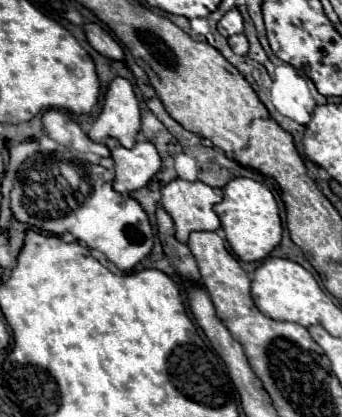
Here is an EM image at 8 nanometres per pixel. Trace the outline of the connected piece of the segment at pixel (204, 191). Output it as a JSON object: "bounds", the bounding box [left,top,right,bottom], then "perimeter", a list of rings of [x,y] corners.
{"bounds":[160,178,222,242],"perimeter":[[[176,178],[162,188],[160,206],[172,216],[172,220],[176,224],[176,238],[180,242],[188,242],[188,234],[194,230],[218,230],[220,228],[220,220],[218,220],[216,212],[212,210],[214,204],[218,204],[220,200],[222,200],[222,196],[208,184]]]}

